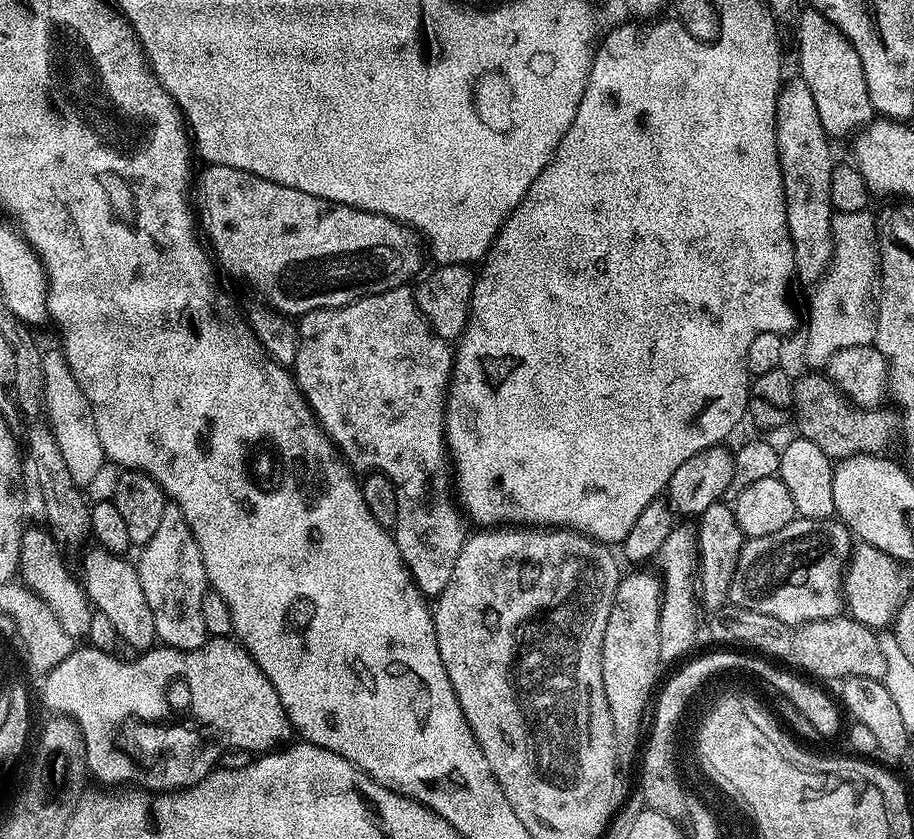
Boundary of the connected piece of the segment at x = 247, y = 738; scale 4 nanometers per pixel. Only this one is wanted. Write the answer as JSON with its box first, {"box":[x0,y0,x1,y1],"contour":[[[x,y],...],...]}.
{"box":[43,636,290,792],"contour":[[[214,636],[204,641],[200,648],[195,648],[189,652],[183,652],[177,648],[167,646],[153,646],[140,656],[137,660],[132,660],[129,664],[119,664],[113,653],[103,652],[91,646],[73,647],[72,653],[54,670],[50,670],[43,677],[44,680],[44,704],[53,713],[67,714],[76,720],[81,728],[82,736],[85,738],[86,762],[88,771],[93,777],[95,775],[101,780],[101,785],[112,786],[117,784],[127,784],[130,786],[139,785],[145,790],[153,792],[171,792],[182,788],[189,788],[192,784],[197,784],[202,778],[206,778],[209,772],[217,767],[219,758],[224,752],[231,748],[250,751],[253,754],[264,754],[275,749],[290,733],[288,715],[282,706],[282,698],[278,698],[278,690],[270,686],[270,678],[262,674],[262,670],[254,662],[254,658],[235,639],[226,636]]]}

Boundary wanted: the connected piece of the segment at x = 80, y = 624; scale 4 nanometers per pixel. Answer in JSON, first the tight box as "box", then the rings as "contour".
{"box":[18,527,93,641],"contour":[[[27,527],[20,537],[18,574],[24,586],[40,596],[53,610],[58,622],[73,641],[83,641],[90,632],[93,607],[83,585],[68,572],[63,555],[47,529]]]}

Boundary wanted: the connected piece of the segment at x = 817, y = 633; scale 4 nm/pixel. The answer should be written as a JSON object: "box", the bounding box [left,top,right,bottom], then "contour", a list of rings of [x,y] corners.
{"box":[792,614,886,682],"contour":[[[844,614],[835,616],[833,620],[815,620],[799,625],[792,637],[792,656],[805,668],[803,671],[809,677],[821,681],[843,682],[852,676],[883,680],[886,674],[886,658],[882,658],[876,632]]]}

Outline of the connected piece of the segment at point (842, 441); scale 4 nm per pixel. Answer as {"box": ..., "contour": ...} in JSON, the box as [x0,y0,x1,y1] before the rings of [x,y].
{"box":[792,374,892,462],"contour":[[[824,374],[796,376],[792,385],[792,416],[803,439],[814,442],[833,462],[848,456],[870,456],[885,451],[892,428],[881,410],[857,408],[842,395],[839,388]]]}

